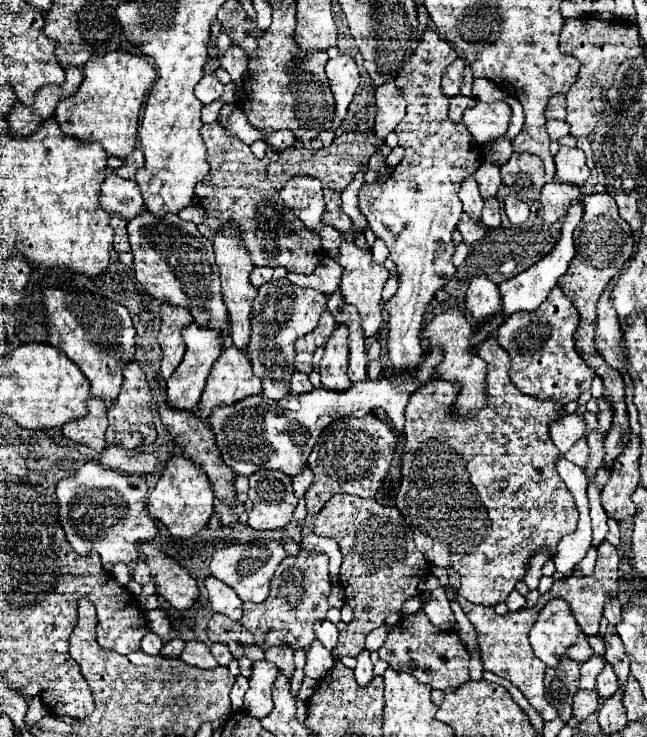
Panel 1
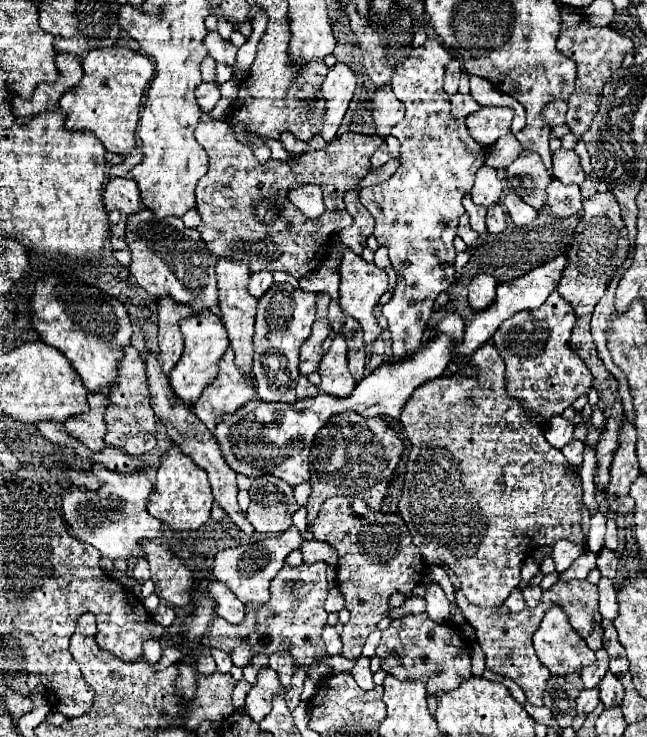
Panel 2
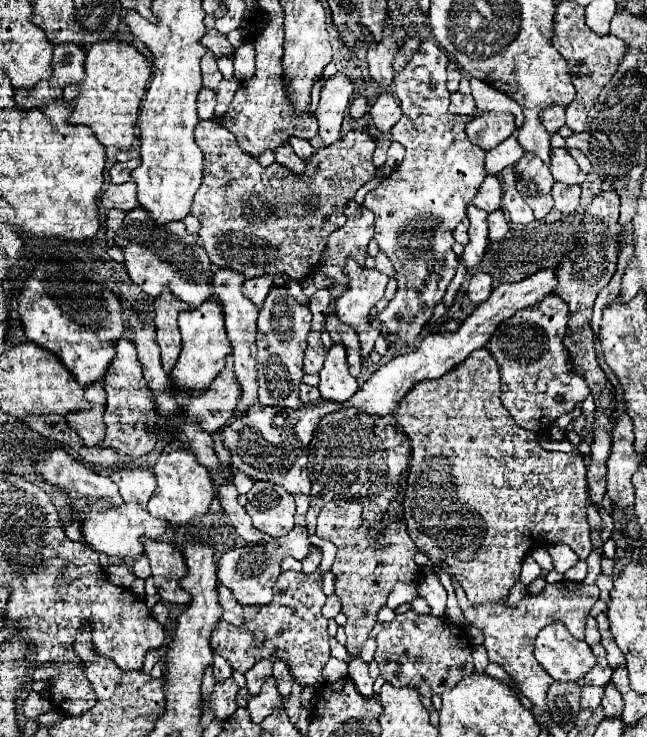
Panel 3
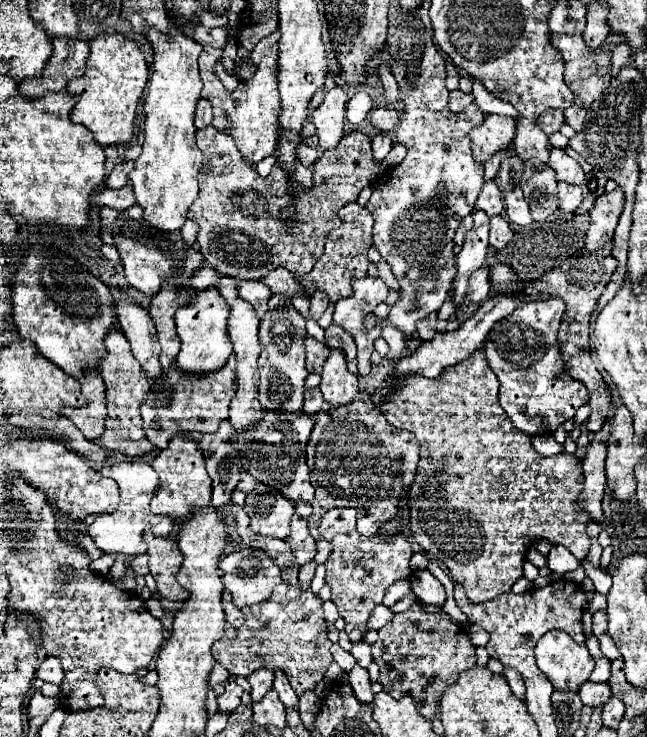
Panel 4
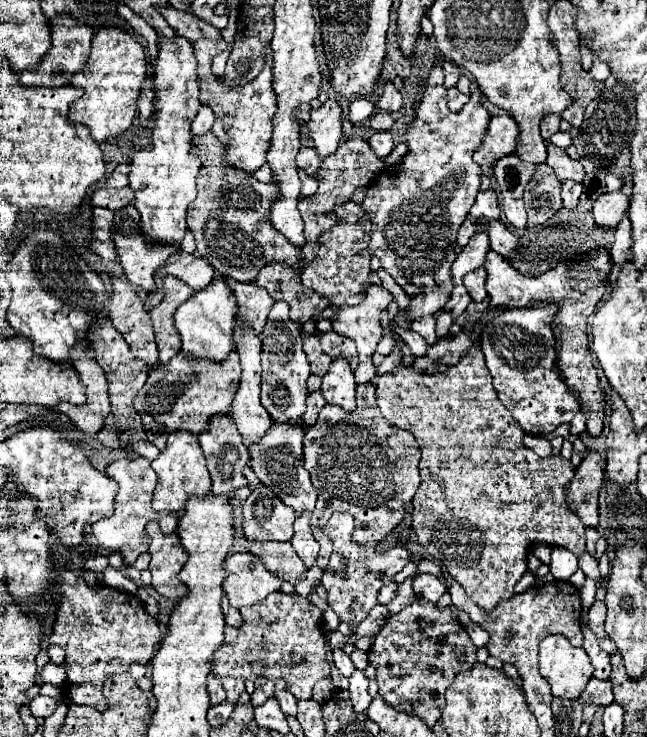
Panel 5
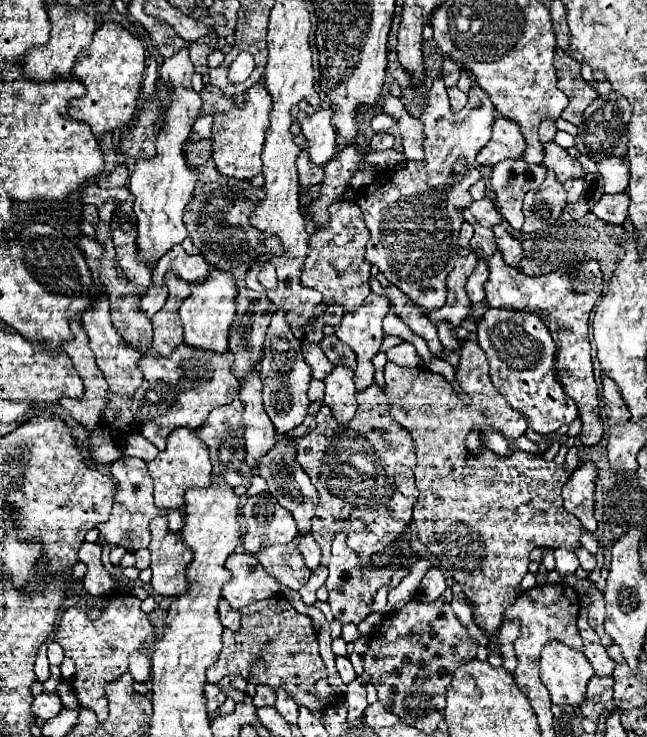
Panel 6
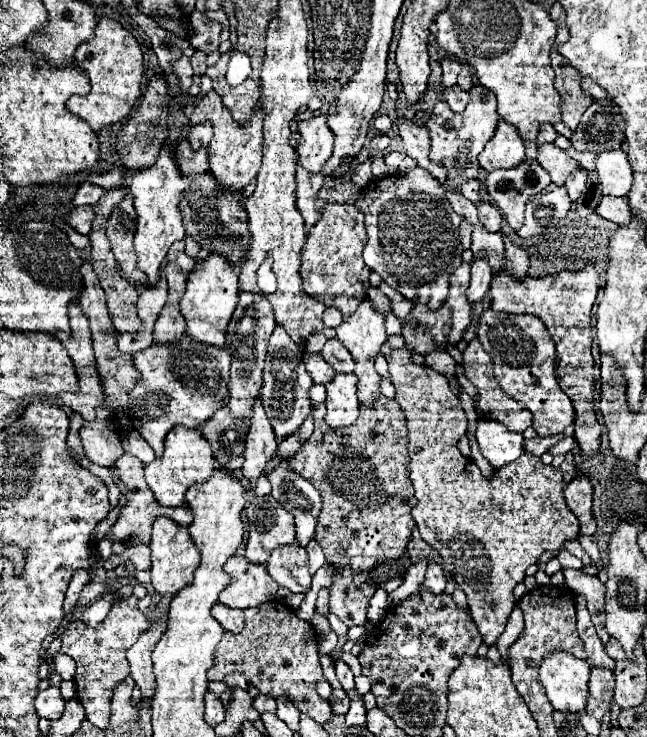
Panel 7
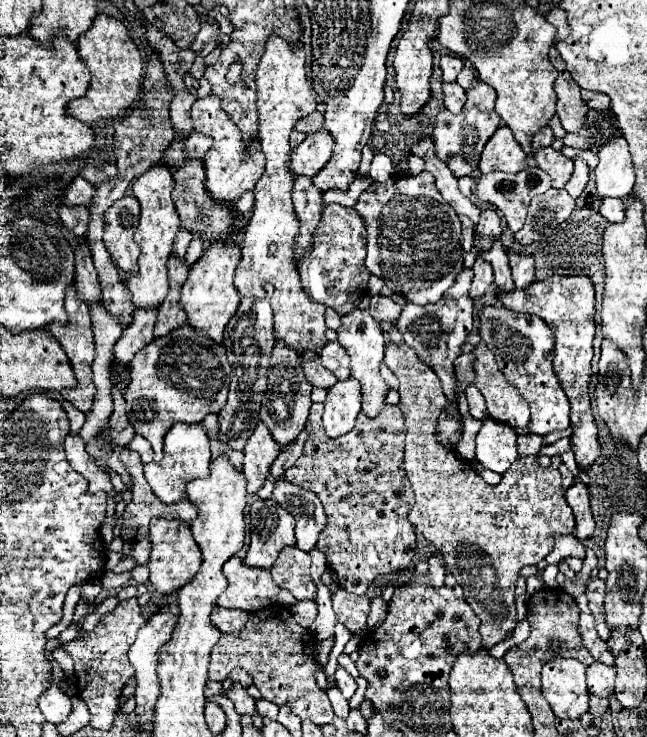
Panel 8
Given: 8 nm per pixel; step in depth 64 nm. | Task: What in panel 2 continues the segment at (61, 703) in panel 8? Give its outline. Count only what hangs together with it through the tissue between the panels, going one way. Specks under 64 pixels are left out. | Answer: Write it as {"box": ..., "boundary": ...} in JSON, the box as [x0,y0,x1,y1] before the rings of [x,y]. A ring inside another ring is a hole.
{"box":[4,690,34,720],"boundary":[[[8,690],[4,700],[6,700],[6,704],[8,704],[8,710],[12,712],[12,718],[14,718],[14,720],[18,720],[20,716],[24,716],[24,714],[32,712],[32,708],[34,708],[34,702],[32,702],[32,698],[20,696],[20,694],[16,694],[14,690]]]}

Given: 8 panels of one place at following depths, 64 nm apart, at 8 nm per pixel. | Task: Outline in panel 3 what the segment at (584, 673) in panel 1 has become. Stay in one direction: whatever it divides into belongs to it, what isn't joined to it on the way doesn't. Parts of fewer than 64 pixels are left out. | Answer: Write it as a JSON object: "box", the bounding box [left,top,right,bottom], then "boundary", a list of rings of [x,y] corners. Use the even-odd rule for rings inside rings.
{"box":[584,644,612,686],"boundary":[[[594,644],[592,646],[592,652],[596,656],[596,666],[588,672],[588,676],[584,676],[584,684],[590,684],[590,686],[606,686],[612,678],[612,668],[608,666],[608,660],[606,660],[606,652],[600,644]]]}

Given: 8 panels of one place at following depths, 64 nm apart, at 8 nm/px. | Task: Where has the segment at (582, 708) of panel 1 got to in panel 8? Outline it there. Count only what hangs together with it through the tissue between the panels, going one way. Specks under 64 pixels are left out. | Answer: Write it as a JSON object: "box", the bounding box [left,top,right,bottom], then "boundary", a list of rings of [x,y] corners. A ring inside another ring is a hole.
{"box":[586,662,616,698],"boundary":[[[594,662],[588,666],[586,678],[588,678],[590,694],[600,696],[600,698],[610,698],[614,694],[614,678],[616,678],[614,666]]]}

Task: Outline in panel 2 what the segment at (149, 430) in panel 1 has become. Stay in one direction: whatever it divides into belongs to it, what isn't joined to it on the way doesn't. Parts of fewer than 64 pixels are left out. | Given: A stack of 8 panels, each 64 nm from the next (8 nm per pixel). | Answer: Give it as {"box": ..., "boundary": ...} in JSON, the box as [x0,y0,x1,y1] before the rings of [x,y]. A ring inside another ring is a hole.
{"box":[104,346,156,456],"boundary":[[[124,346],[124,358],[118,366],[118,380],[108,390],[108,408],[104,412],[104,422],[108,426],[106,444],[116,446],[130,456],[148,454],[156,446],[156,418],[150,406],[150,392],[146,382],[144,360],[134,346]]]}

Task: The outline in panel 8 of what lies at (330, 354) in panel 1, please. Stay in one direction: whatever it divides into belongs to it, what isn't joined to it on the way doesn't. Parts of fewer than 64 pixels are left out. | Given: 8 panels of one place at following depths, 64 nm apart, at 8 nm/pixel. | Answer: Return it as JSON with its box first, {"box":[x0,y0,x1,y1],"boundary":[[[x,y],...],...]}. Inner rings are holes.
{"box":[324,380,362,438],"boundary":[[[358,380],[336,382],[328,390],[328,398],[324,402],[324,430],[330,438],[338,438],[354,428],[356,416],[360,414],[362,390]]]}

